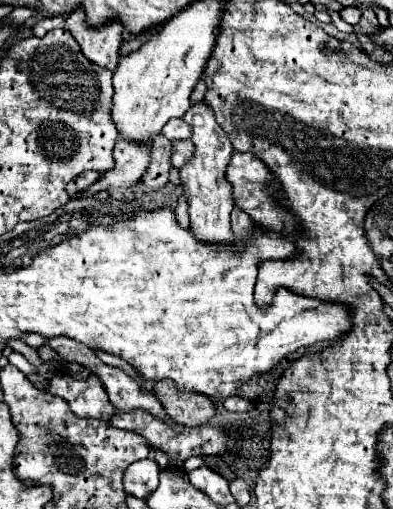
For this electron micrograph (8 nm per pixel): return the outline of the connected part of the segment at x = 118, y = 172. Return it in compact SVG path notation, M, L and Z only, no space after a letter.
M119 137L113 149L113 159L115 167L101 175L101 179L95 185L87 187L75 197L91 197L107 187L135 187L145 175L145 169L149 167L149 149L145 145L129 143L123 137Z

